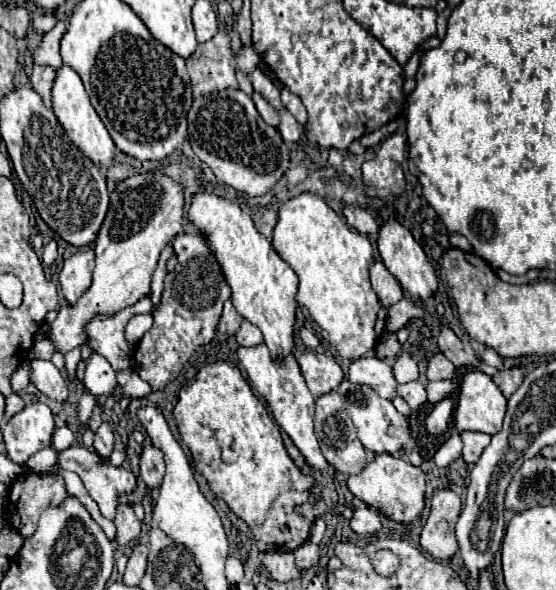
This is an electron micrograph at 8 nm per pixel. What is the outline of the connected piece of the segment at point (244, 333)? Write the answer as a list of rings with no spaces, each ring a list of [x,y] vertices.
[[[243,321],[241,329],[237,331],[235,337],[237,337],[237,343],[243,345],[243,347],[255,347],[255,345],[263,343],[263,335],[261,335],[259,327],[255,327],[255,325],[249,323],[249,321]]]

